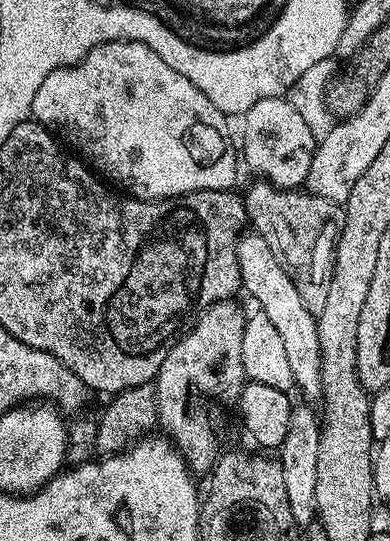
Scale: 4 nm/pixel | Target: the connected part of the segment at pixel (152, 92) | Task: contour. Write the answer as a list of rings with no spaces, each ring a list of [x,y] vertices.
[[[106,42],[102,46],[94,47],[92,52],[88,52],[88,56],[84,56],[82,62],[74,66],[65,64],[59,66],[57,70],[44,76],[44,84],[40,84],[36,96],[32,96],[30,113],[33,121],[39,122],[40,125],[57,135],[63,143],[73,147],[99,175],[111,183],[116,182],[114,184],[117,187],[129,192],[135,198],[161,200],[179,198],[182,194],[191,194],[197,190],[229,190],[238,178],[240,158],[236,153],[235,139],[234,142],[230,139],[230,126],[226,123],[229,122],[227,115],[222,114],[220,108],[216,108],[216,104],[212,104],[212,100],[208,100],[208,96],[204,96],[204,92],[200,92],[196,84],[192,84],[192,80],[187,80],[186,77],[180,76],[180,72],[168,68],[168,64],[164,64],[164,60],[160,60],[160,56],[156,56],[156,52],[152,52],[152,48],[148,48],[142,42]]]

